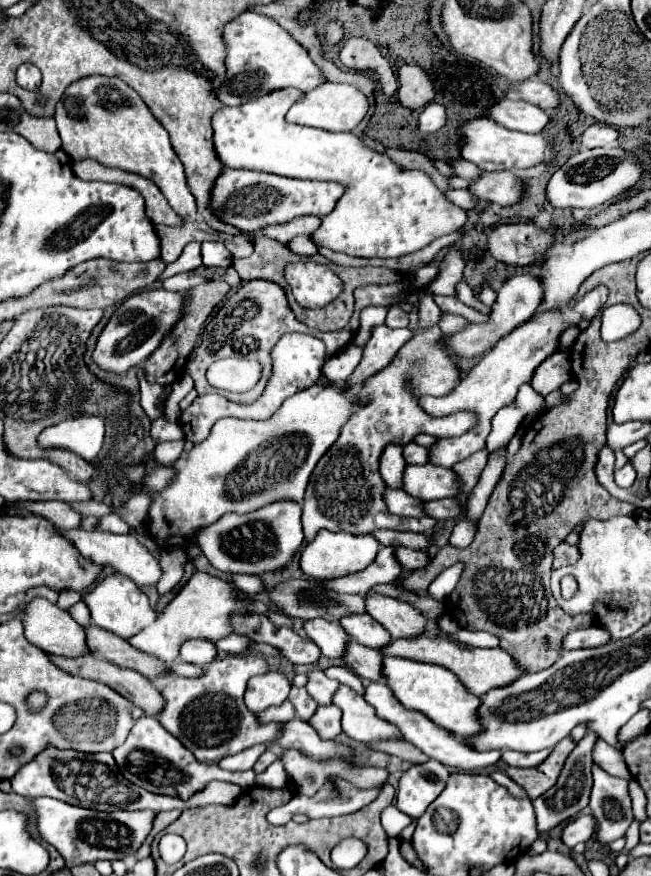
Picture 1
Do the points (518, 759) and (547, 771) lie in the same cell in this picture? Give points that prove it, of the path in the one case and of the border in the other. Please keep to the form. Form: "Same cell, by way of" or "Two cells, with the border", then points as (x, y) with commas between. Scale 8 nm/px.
Two cells, with the border (508, 766), (523, 769), (536, 767), (537, 765), (543, 763), (545, 759), (547, 759), (547, 757), (551, 754), (552, 749)

